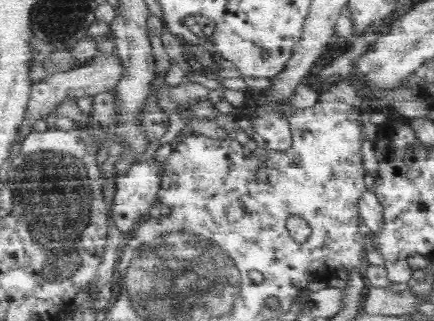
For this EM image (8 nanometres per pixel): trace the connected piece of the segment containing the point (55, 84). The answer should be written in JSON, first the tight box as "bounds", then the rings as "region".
{"bounds":[16,50,123,141],"region":[[[117,50],[115,52],[103,52],[92,57],[90,62],[84,63],[79,68],[68,71],[56,72],[46,75],[43,79],[31,82],[29,86],[28,102],[24,113],[22,125],[17,126],[16,141],[21,141],[32,129],[32,124],[38,119],[51,121],[55,106],[67,96],[85,95],[97,96],[99,93],[115,93],[118,83],[123,77],[123,60]]]}

